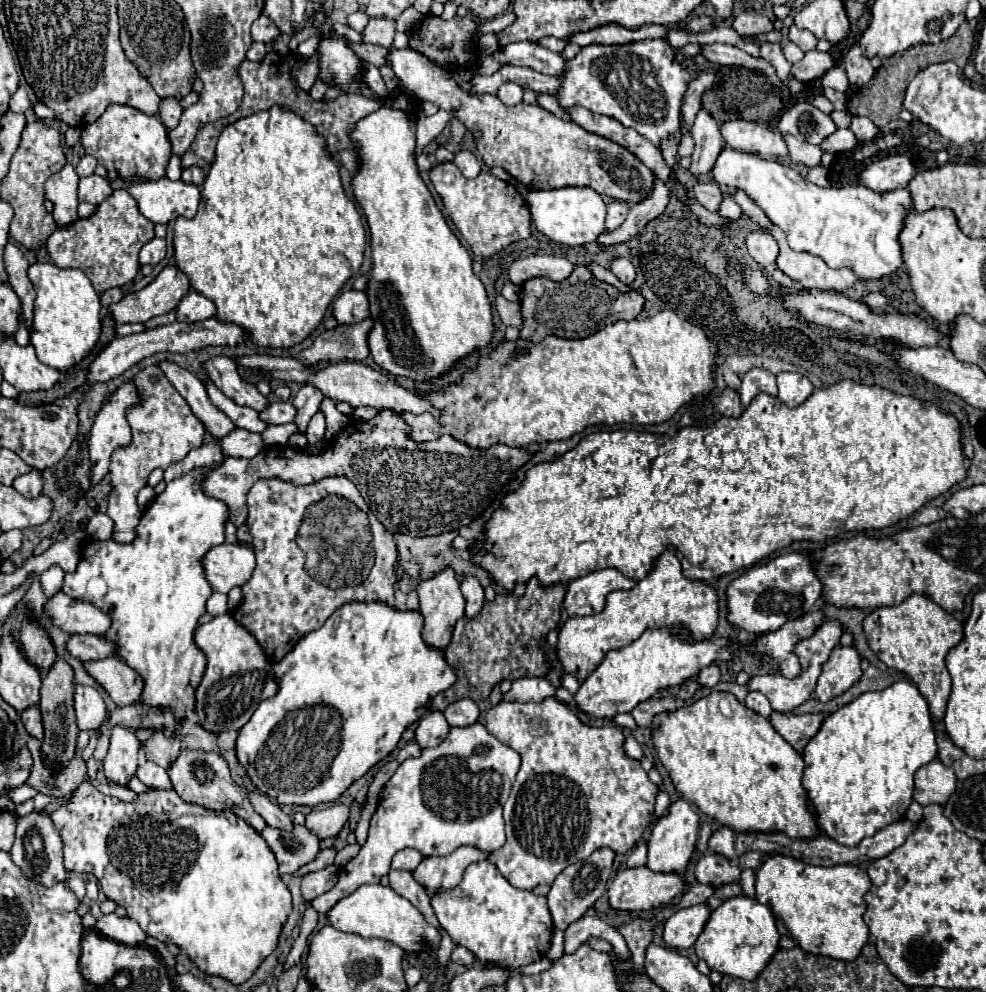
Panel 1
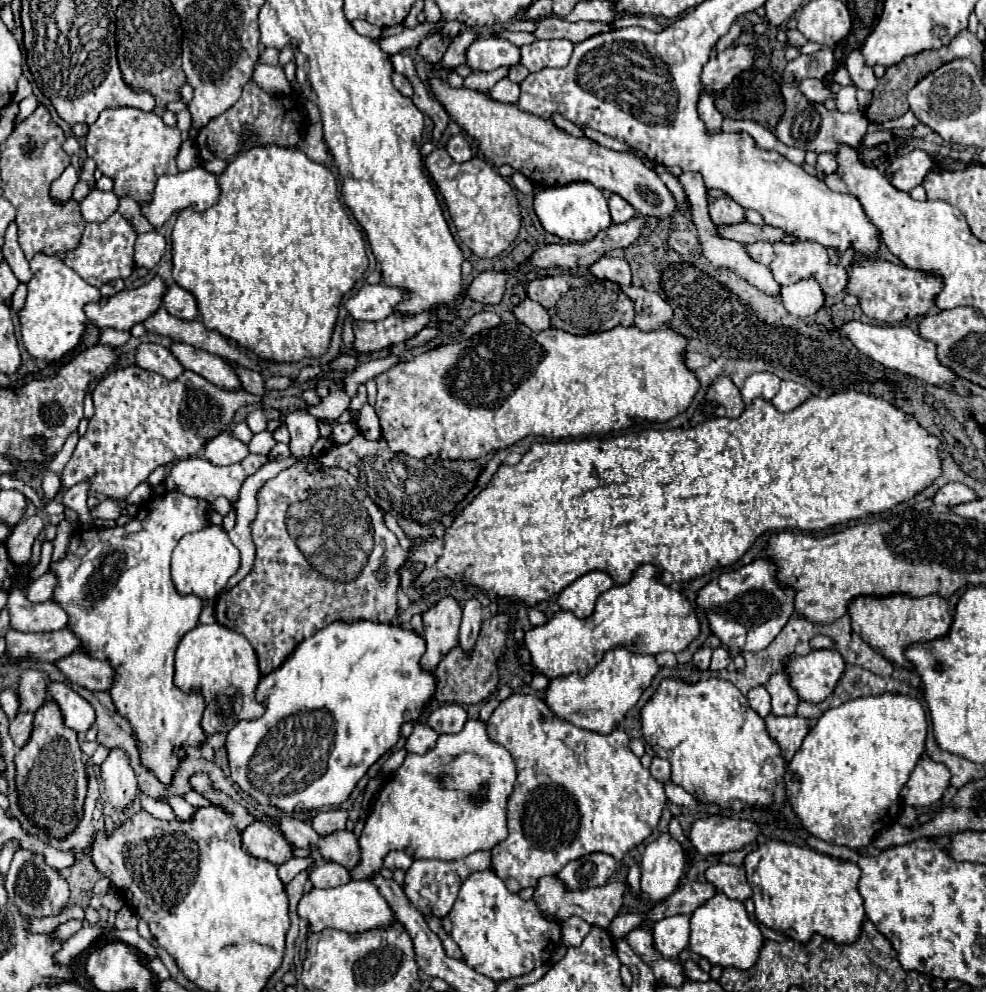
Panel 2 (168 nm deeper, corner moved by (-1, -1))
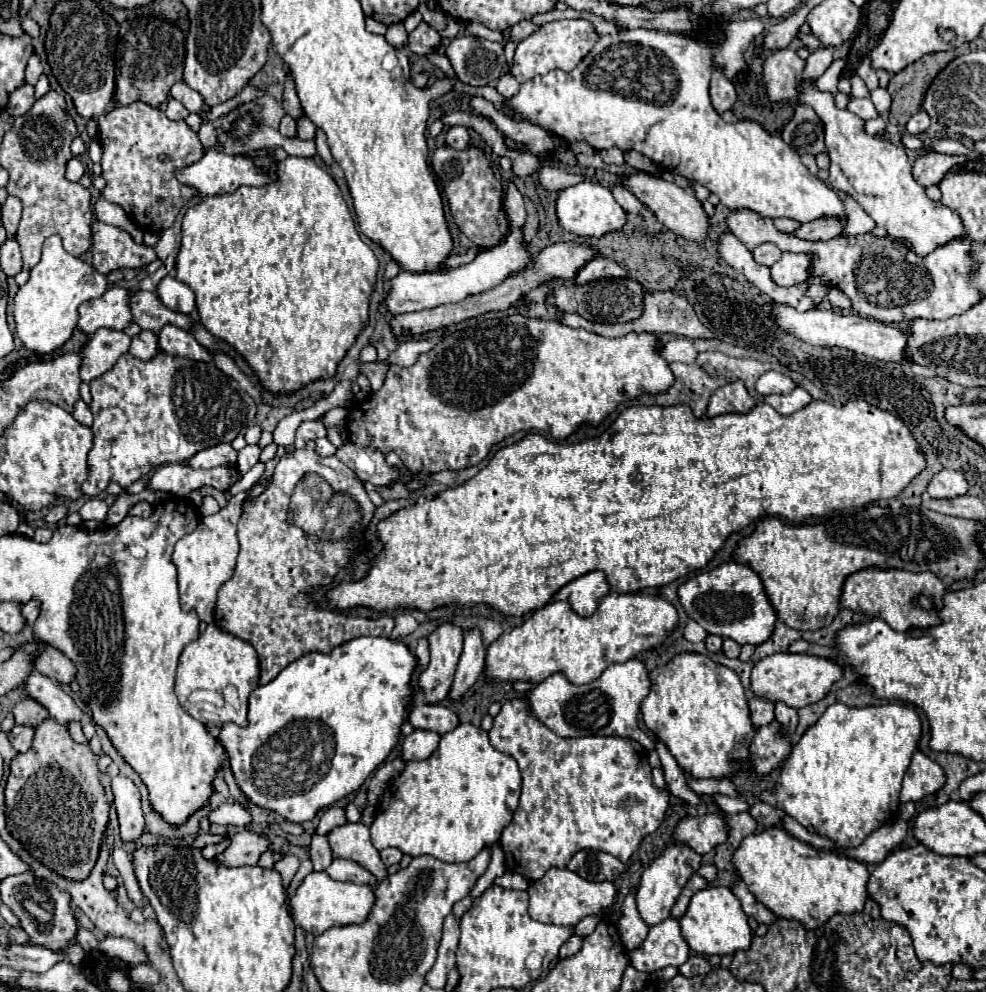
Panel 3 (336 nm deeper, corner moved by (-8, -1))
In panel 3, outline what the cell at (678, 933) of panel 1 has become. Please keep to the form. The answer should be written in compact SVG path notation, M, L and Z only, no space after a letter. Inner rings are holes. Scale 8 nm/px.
M665 919L659 925L653 925L645 941L629 951L629 965L637 971L653 973L667 965L683 965L689 957L689 945L681 937L677 919Z

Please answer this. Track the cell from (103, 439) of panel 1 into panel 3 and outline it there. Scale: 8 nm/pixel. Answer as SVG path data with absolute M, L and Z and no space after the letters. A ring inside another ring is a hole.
M55 505L55 507L51 507L51 509L47 511L47 515L45 515L43 519L45 519L45 523L49 523L49 525L57 525L65 515L67 515L65 505Z

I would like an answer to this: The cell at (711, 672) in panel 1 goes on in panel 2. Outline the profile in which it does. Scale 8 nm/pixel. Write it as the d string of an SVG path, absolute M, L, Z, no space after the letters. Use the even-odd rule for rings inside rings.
M716 649L714 653L712 653L712 663L710 663L710 669L712 671L722 671L722 669L726 669L728 667L728 663L730 663L730 657L728 657L728 653L726 653L726 649Z

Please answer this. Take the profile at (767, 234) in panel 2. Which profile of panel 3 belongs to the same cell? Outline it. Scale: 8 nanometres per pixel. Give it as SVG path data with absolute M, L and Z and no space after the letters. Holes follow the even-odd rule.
M821 217L815 221L809 221L807 225L801 225L795 235L807 241L829 241L843 233L847 221L839 221L839 217Z

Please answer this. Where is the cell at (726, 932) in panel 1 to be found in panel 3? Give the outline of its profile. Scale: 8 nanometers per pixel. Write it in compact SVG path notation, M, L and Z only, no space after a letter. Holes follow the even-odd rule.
M707 887L691 897L687 913L679 919L679 927L687 945L701 955L727 955L737 949L749 949L751 929L739 899L727 887Z

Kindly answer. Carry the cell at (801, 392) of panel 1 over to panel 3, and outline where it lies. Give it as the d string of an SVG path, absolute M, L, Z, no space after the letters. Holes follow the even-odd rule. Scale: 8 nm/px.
M797 387L797 389L795 389L793 393L789 393L789 395L765 395L763 401L769 403L769 405L771 405L775 411L779 411L781 415L791 415L791 413L803 409L803 407L811 401L811 395L809 395L805 389Z

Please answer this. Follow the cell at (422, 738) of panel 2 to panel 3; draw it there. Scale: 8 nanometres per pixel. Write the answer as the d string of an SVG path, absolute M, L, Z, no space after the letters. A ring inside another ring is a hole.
M415 729L411 735L403 739L401 745L401 759L403 761L419 761L431 757L431 753L439 745L439 735L423 729Z

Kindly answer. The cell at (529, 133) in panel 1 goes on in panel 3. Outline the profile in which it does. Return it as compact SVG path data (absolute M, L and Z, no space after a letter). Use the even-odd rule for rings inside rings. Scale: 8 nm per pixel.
M637 171L635 175L629 175L629 177L623 181L623 185L625 185L643 205L647 205L647 207L655 213L655 217L657 217L665 227L669 227L675 235L679 235L679 237L683 237L683 239L687 239L687 241L695 241L695 243L703 243L703 241L705 241L711 221L709 221L709 217L707 217L701 201L699 201L693 193L681 189L681 187L675 185L675 183L667 183L667 181L659 179L659 177L653 177L653 175L643 173L643 171Z

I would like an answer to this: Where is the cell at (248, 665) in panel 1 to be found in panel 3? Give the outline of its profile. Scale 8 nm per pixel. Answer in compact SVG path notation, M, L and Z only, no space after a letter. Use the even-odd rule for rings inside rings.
M215 623L207 625L205 633L193 643L185 647L179 659L177 667L177 679L175 679L175 695L181 703L181 707L197 721L205 725L221 727L223 723L235 723L235 725L247 725L247 697L249 693L259 685L259 659L255 649L241 641L239 637L219 629Z

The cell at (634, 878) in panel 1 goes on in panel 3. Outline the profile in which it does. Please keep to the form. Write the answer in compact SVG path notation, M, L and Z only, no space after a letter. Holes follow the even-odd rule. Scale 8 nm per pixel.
M551 867L539 881L533 881L527 889L529 893L529 915L535 921L541 923L553 923L553 925L567 925L573 927L577 925L583 917L595 915L601 909L609 909L615 903L617 889L613 883L603 881L603 883L593 883L581 879L577 873L569 869L559 869Z

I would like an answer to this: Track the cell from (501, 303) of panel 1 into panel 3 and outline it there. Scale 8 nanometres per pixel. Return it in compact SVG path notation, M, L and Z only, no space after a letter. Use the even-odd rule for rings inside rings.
M663 291L663 293L647 293L645 295L645 307L643 307L643 315L635 321L629 323L595 323L595 321L587 321L585 317L579 317L577 313L569 313L563 315L561 323L569 325L569 327L583 327L587 331L599 333L599 335L607 335L607 337L623 337L631 331L635 333L673 333L673 335L681 335L681 337L689 337L689 339L711 339L713 333L699 321L695 309L679 295L671 293L671 291Z

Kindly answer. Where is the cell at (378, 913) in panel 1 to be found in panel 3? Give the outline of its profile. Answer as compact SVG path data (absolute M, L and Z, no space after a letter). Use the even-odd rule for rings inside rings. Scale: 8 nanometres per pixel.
M311 871L295 895L289 899L291 915L295 925L299 925L303 931L309 931L313 935L321 935L329 927L339 925L351 925L351 923L363 923L373 907L375 893L369 885L355 885L349 881L335 881L325 871Z

